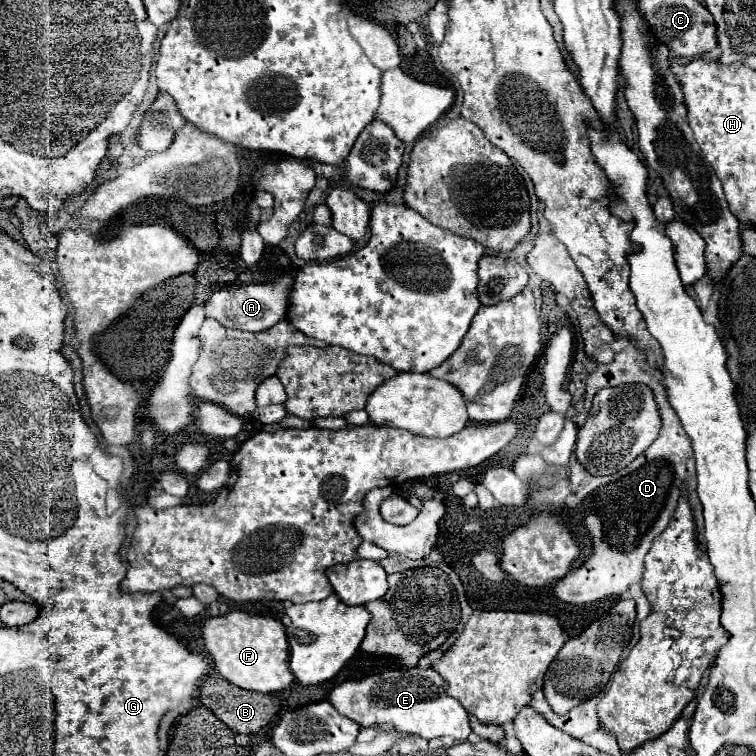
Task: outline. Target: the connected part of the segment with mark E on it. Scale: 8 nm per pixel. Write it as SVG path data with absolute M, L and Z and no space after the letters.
M366 665L362 671L362 677L344 681L330 691L328 701L340 715L362 727L390 723L398 733L418 735L424 739L450 737L456 741L466 741L472 733L466 709L460 701L446 695L444 681L434 669L392 669L392 665L378 669L378 665Z

